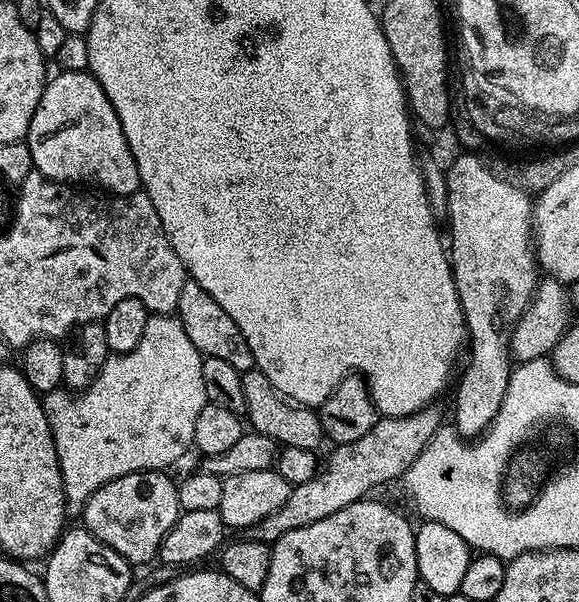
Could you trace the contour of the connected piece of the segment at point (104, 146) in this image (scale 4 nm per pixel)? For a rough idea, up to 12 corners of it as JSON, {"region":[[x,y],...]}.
{"region":[[89,71],[46,82],[24,137],[34,171],[106,194],[142,179]]}

